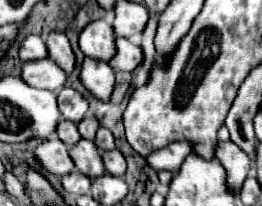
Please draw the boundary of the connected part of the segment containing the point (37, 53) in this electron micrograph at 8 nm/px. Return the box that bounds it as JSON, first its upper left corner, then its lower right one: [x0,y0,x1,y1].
[19,35,49,63]

